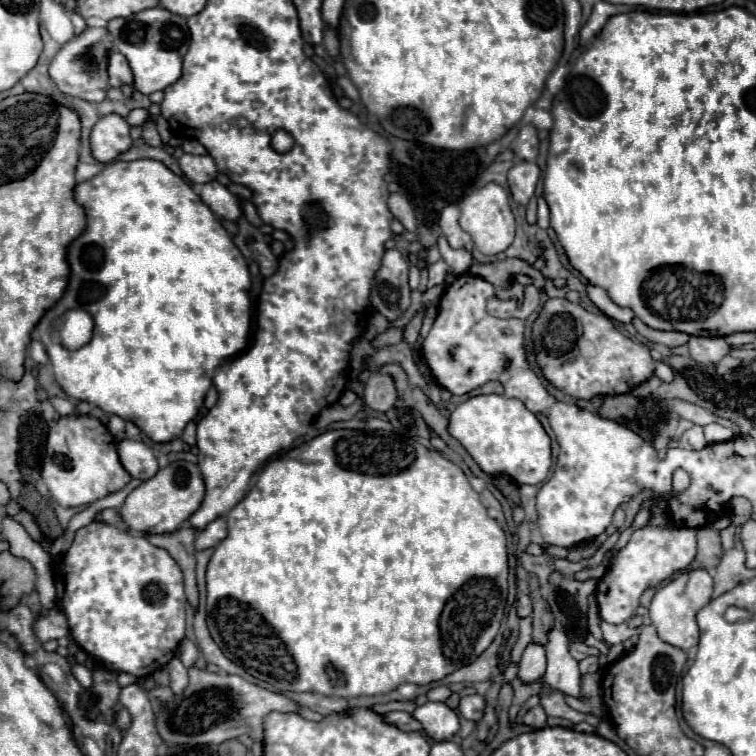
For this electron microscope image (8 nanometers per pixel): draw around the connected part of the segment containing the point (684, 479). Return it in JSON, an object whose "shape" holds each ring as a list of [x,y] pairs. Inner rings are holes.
{"shape":[[[677,468],[675,474],[673,474],[673,484],[671,484],[673,486],[673,494],[685,492],[689,488],[689,484],[691,484],[691,476],[683,468]]]}

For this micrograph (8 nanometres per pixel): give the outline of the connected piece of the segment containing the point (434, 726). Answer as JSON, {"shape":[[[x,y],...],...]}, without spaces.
{"shape":[[[427,702],[419,708],[415,708],[413,718],[417,722],[421,722],[423,732],[435,742],[451,740],[453,734],[459,730],[457,714],[443,702]]]}

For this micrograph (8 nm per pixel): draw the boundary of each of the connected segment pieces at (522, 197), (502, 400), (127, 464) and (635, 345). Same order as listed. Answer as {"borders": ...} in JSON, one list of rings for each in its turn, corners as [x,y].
{"borders":[[[[517,162],[509,174],[509,188],[511,188],[511,196],[517,204],[527,204],[535,192],[537,180],[539,180],[539,166],[535,162]]],[[[499,394],[473,396],[449,416],[449,434],[461,442],[485,474],[507,474],[517,484],[541,484],[551,468],[551,440],[541,422],[517,398]]],[[[129,438],[121,440],[119,458],[121,458],[123,468],[131,474],[131,478],[137,478],[141,482],[149,480],[159,470],[153,450],[139,440],[129,440]]],[[[549,298],[533,324],[533,344],[543,376],[569,396],[589,400],[591,396],[625,394],[645,382],[653,370],[649,348],[615,330],[607,316],[583,310],[567,298]]]]}

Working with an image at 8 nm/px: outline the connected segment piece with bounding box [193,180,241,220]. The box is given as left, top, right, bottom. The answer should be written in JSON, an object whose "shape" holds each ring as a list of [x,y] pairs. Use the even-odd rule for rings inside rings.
{"shape":[[[217,180],[207,182],[207,184],[193,184],[193,190],[199,197],[201,194],[201,200],[217,216],[223,216],[227,220],[237,220],[237,214],[241,214],[237,198],[225,186],[221,186]]]}

